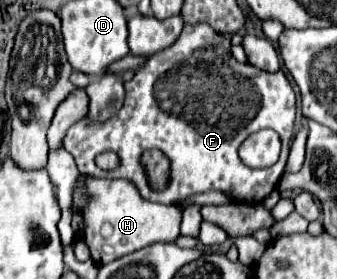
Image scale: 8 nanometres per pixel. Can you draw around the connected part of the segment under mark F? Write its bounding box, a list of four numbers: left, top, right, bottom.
[64,23,296,205]

